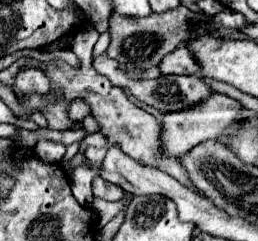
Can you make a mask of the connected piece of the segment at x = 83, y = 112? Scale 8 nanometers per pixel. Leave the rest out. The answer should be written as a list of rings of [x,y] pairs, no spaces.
[[[74,101],[72,105],[70,105],[70,119],[74,121],[74,127],[80,127],[80,121],[86,117],[86,115],[90,115],[90,107],[86,107],[86,101]]]

